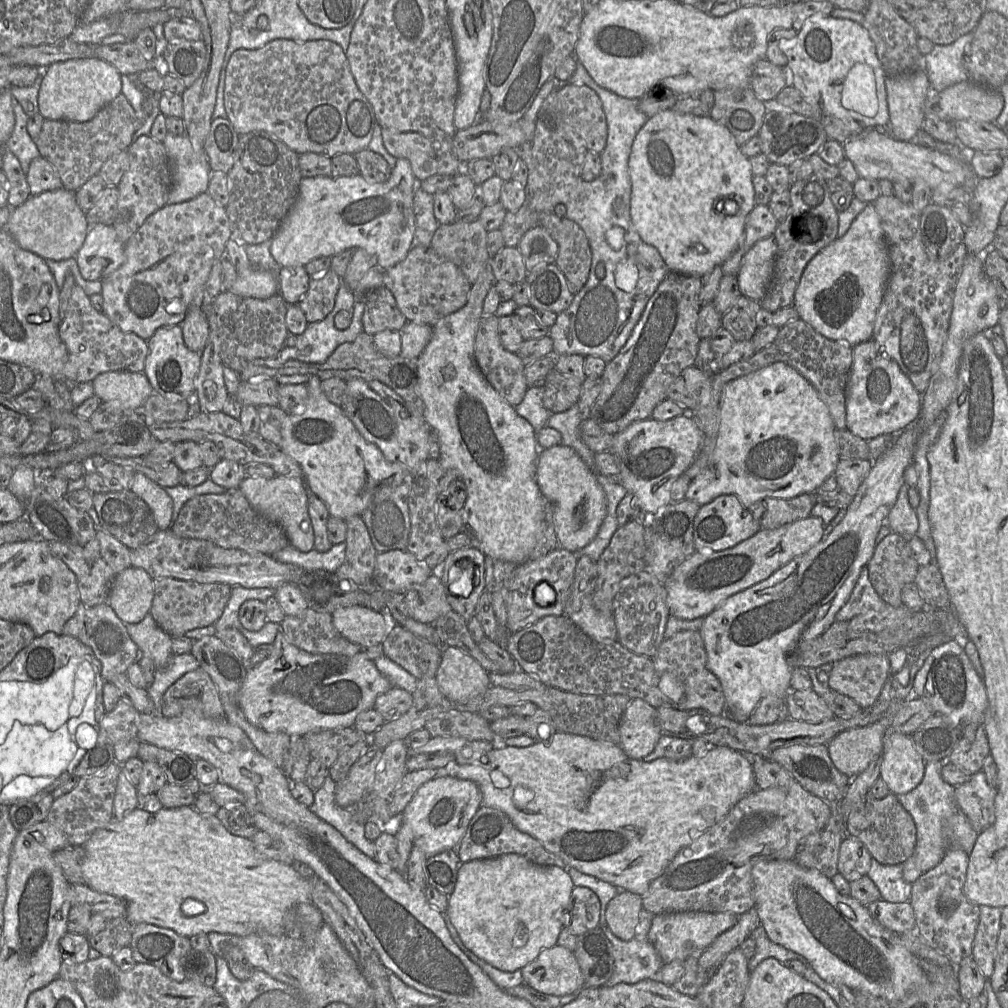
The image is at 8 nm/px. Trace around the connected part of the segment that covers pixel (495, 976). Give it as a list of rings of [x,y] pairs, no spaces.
[[[443,914],[446,926],[449,930],[451,937],[457,946],[466,954],[466,956],[475,964],[477,964],[491,979],[498,985],[501,989],[508,989],[514,986],[518,986],[524,982],[522,978],[521,969],[515,970],[513,972],[506,972],[495,968],[483,959],[476,956],[472,951],[470,951],[462,942],[456,928],[452,925],[449,916]]]

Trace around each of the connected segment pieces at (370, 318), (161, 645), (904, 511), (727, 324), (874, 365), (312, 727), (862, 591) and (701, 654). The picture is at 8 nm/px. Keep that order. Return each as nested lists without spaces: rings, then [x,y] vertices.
[[[383,285],[364,297],[363,332],[374,335],[384,330],[400,331],[408,322],[392,293]]]
[[[150,612],[136,624],[126,624],[126,629],[140,653],[150,658],[156,670],[165,668],[173,657],[172,636],[161,629]]]
[[[905,484],[902,485],[885,524],[889,526],[892,533],[905,538],[916,535],[919,527],[916,511],[909,503],[908,487]]]
[[[741,295],[722,315],[722,326],[733,335],[737,342],[751,340],[758,330],[756,316],[760,309],[759,301]]]
[[[871,338],[852,347],[853,362],[846,385],[846,427],[854,435],[870,440],[898,433],[915,424],[920,415],[921,396],[899,365],[886,357]]]
[[[280,629],[268,658],[256,668],[247,671],[238,702],[252,725],[267,733],[285,733],[292,738],[304,738],[311,732],[353,727],[358,714],[372,709],[376,698],[392,688],[390,681],[379,672],[365,653],[359,652],[351,657],[311,654],[289,643]]]
[[[866,565],[862,568],[849,599],[837,612],[835,621],[850,621],[859,614],[869,610],[880,611],[887,605],[889,604],[884,602],[873,588]]]
[[[679,631],[672,637],[664,639],[656,653],[651,657],[654,668],[660,675],[671,673],[684,686],[681,699],[672,704],[679,710],[702,709],[712,715],[725,715],[725,697],[718,678],[707,668],[707,654],[699,631]]]

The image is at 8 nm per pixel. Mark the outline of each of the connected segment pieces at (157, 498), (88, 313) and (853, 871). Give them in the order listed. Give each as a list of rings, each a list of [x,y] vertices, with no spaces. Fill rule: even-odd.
[[[136,472],[131,480],[129,490],[149,506],[159,530],[170,528],[173,501],[164,487],[150,480],[144,474]]]
[[[74,285],[68,301],[67,309],[59,326],[59,336],[67,348],[62,377],[70,384],[94,380],[99,374],[109,371],[143,372],[148,354],[147,340],[133,332],[125,332],[109,319],[103,312],[97,311],[90,302],[90,297],[84,290]]]
[[[847,836],[840,845],[838,855],[838,873],[851,882],[867,875],[872,856],[866,846],[858,839]]]

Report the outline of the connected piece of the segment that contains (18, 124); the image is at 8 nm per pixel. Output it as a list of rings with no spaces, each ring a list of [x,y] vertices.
[[[13,96],[12,107],[15,115],[15,123],[12,134],[4,145],[4,149],[9,150],[17,157],[22,171],[26,176],[31,161],[40,156],[40,153],[34,140],[27,131],[28,116]]]

